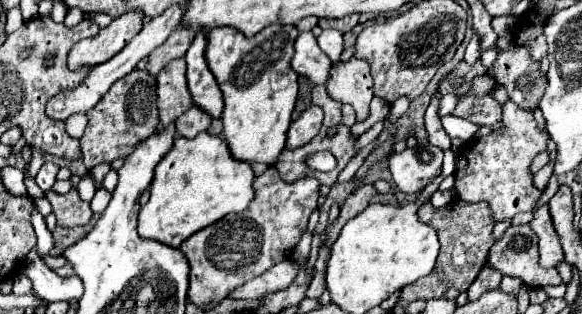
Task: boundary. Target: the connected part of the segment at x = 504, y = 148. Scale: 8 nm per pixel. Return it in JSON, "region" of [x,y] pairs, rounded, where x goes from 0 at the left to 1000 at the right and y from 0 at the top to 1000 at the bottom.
{"region":[[[873,315],[863,341],[866,424],[842,424],[818,449],[801,455],[794,487],[787,494],[787,525],[780,545],[784,608],[794,640],[835,640],[849,704],[869,704],[887,678],[914,672],[931,608],[918,596],[918,557],[911,545],[914,506],[938,475],[942,430],[924,417],[918,366],[897,341],[890,341],[880,315]]]}

